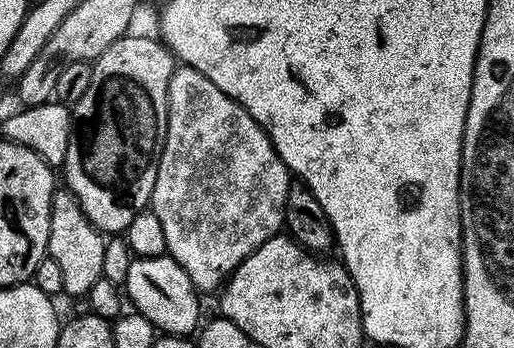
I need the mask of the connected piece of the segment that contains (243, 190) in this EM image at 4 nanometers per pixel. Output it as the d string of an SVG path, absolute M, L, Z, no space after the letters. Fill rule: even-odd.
M176 68L175 74L167 84L167 134L165 135L165 147L161 151L161 163L157 167L157 179L153 183L153 195L149 209L150 212L157 215L157 219L161 219L161 227L165 230L167 253L181 266L185 275L189 275L189 279L195 284L195 288L200 294L206 295L211 292L214 294L231 276L231 272L252 251L261 247L261 243L276 236L284 228L285 199L291 188L293 188L292 174L288 173L285 163L277 155L273 143L267 137L267 132L251 118L249 111L245 111L233 99L229 99L224 86L209 83L209 79L205 79L205 75L201 75L196 69Z

